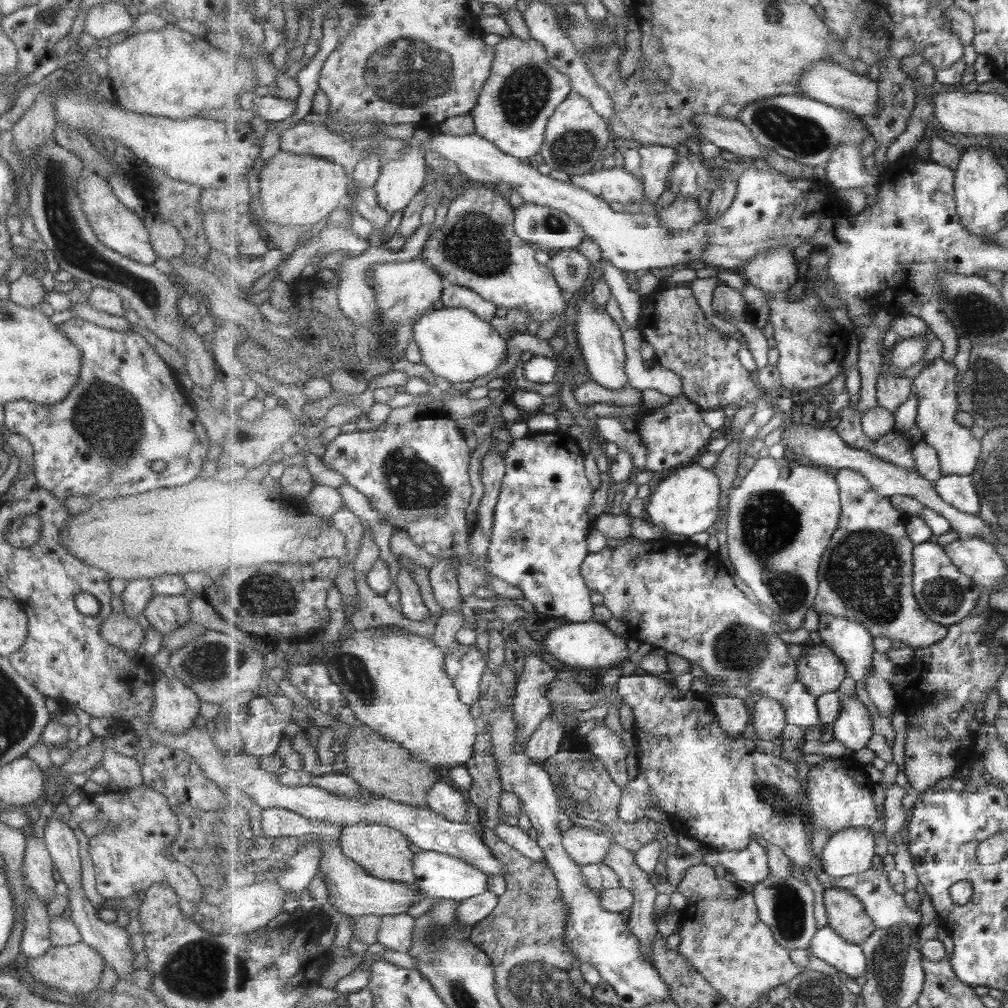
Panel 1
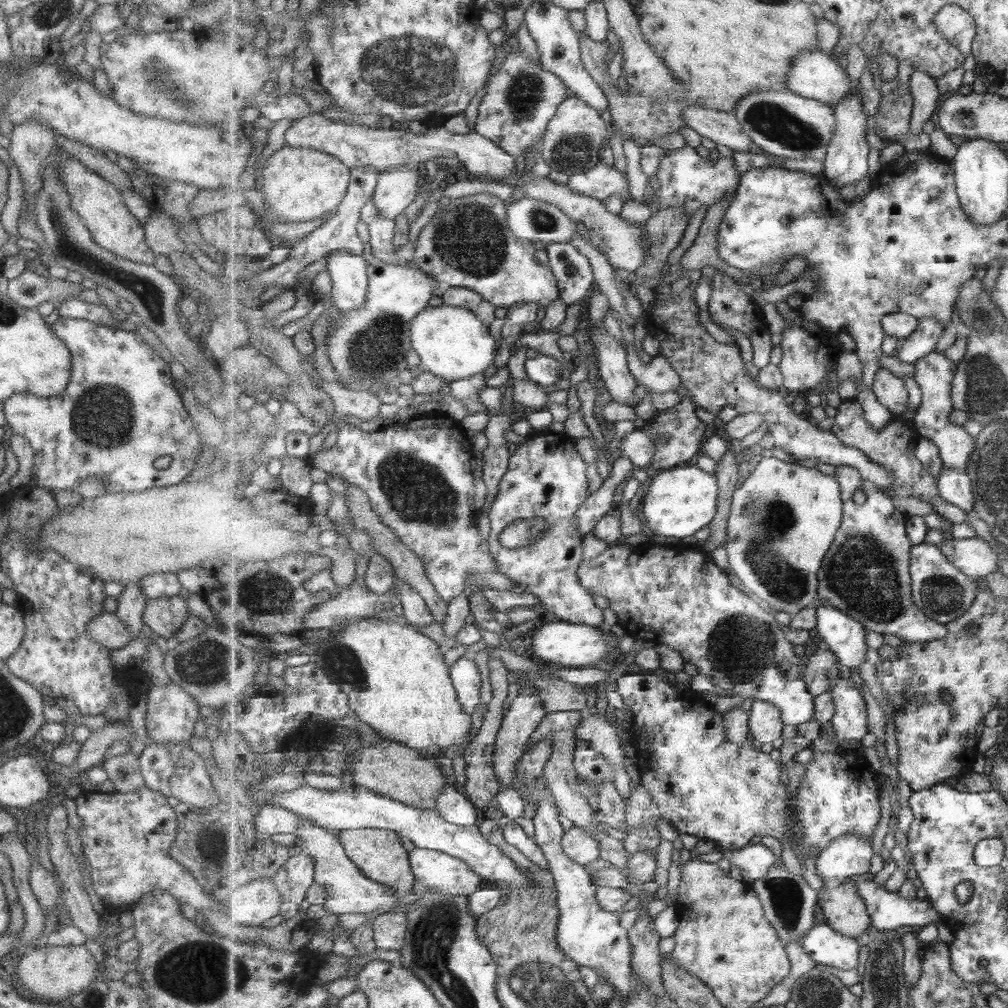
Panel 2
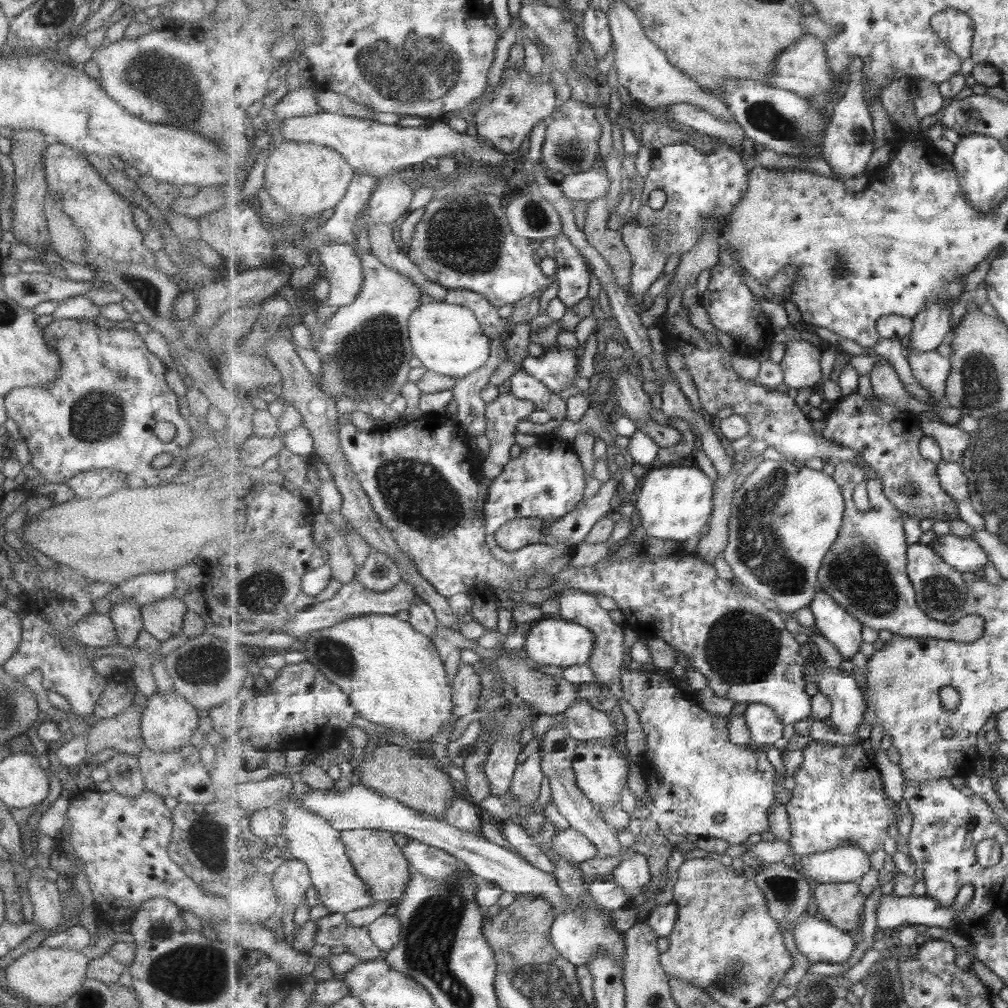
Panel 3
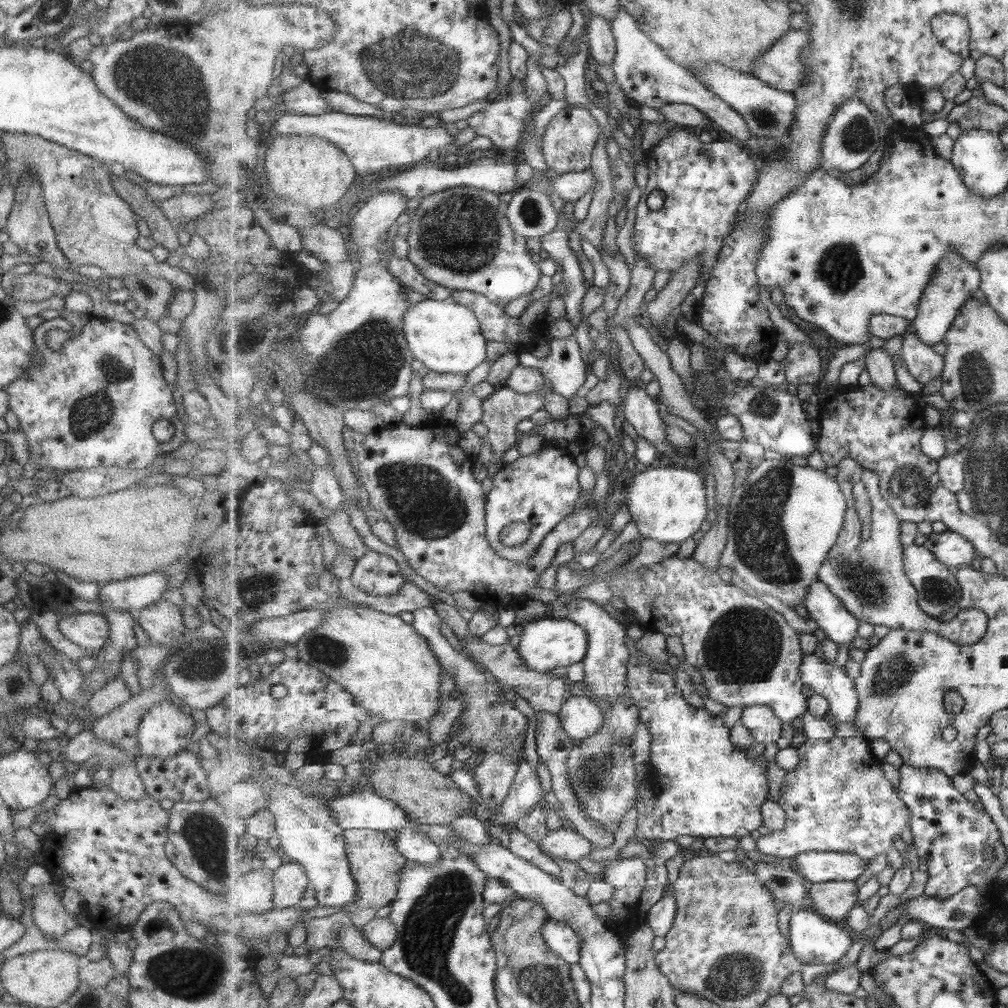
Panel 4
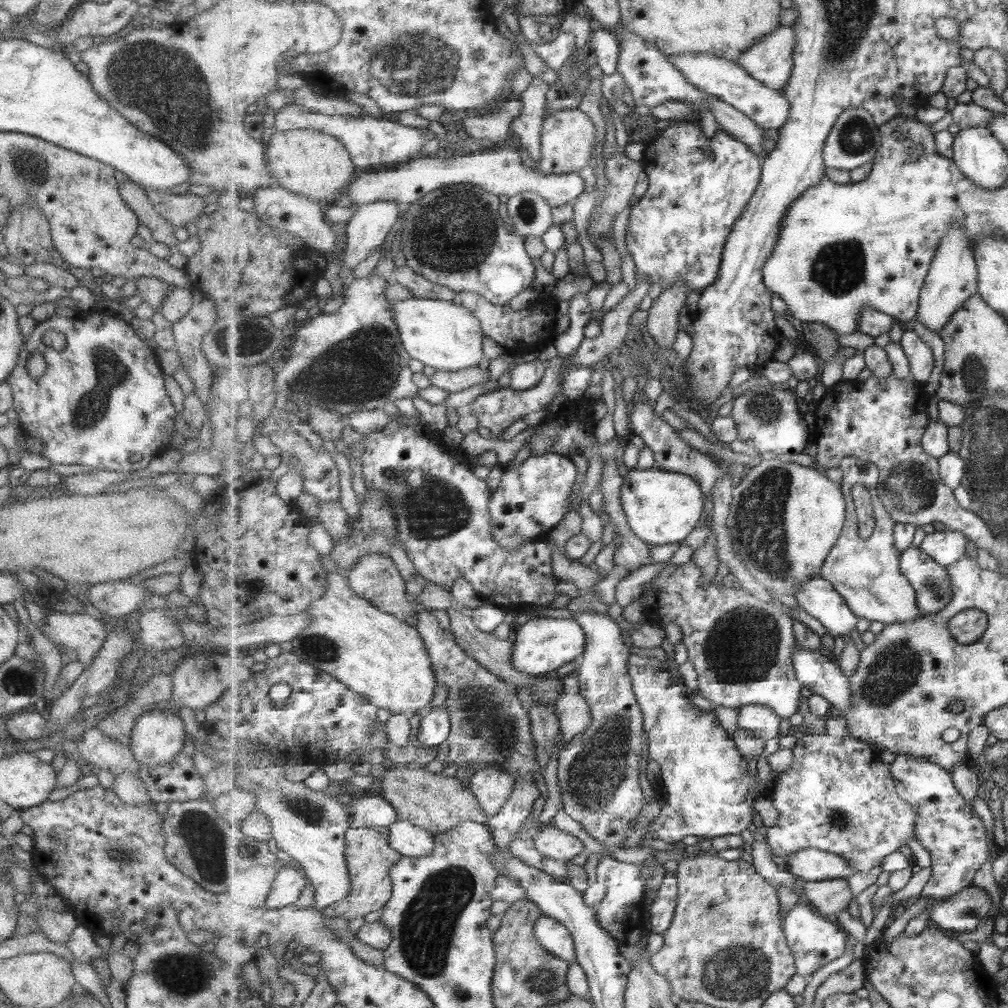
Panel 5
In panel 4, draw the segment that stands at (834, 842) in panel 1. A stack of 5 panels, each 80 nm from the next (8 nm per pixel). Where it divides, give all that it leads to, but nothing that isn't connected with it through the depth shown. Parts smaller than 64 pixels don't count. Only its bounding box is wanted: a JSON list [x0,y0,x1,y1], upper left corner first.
[795,852,866,883]

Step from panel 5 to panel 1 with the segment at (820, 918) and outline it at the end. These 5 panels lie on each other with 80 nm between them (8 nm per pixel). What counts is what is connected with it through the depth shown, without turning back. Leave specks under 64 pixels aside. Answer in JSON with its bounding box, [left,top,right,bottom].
[810,924,867,978]

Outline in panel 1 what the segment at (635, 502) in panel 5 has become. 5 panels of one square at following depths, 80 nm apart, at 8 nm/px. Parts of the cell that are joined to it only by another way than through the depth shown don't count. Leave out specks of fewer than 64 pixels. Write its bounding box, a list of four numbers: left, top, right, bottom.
[647,463,722,538]

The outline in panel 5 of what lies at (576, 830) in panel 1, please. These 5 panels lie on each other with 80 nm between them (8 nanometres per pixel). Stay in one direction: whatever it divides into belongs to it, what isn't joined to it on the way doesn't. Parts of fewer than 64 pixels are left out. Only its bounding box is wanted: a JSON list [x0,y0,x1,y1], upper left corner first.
[534,824,586,862]

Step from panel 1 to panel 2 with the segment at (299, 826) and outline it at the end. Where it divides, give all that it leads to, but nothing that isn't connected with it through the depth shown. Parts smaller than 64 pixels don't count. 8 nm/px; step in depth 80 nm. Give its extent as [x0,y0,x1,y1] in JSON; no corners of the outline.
[256,804,299,839]

